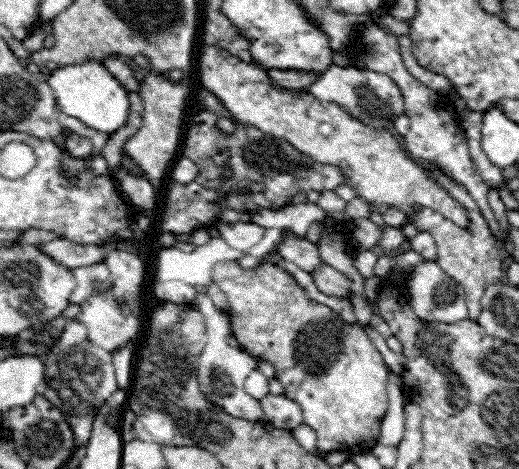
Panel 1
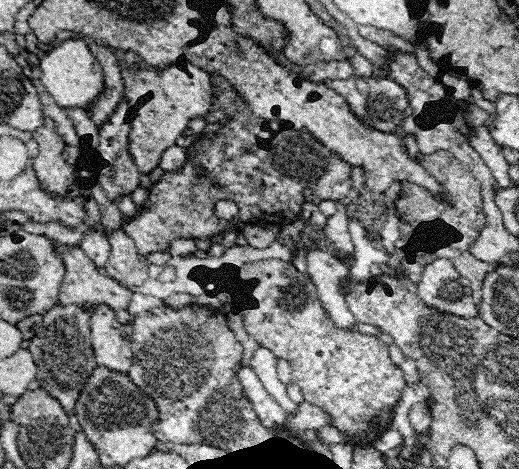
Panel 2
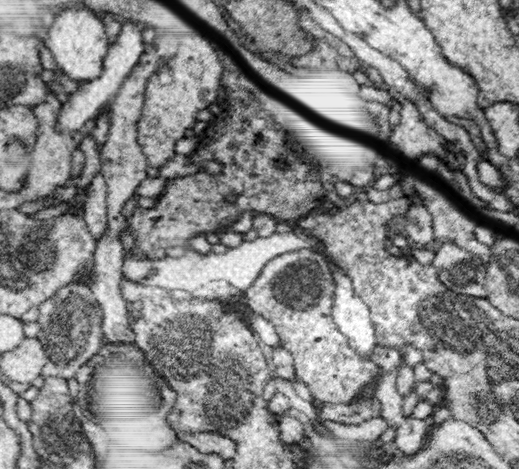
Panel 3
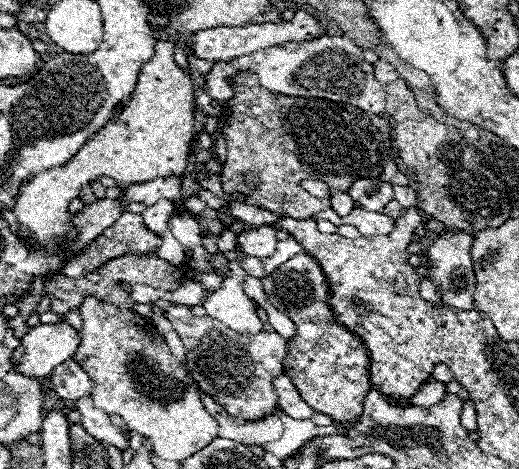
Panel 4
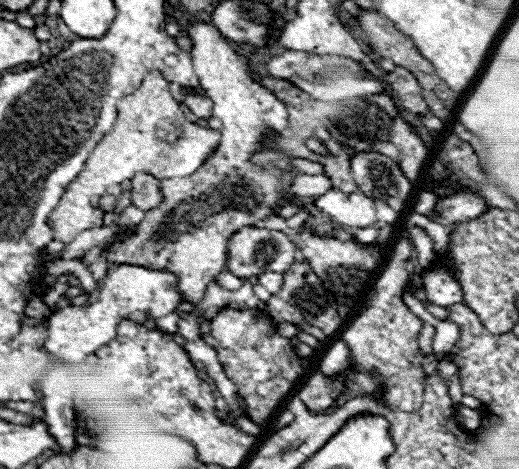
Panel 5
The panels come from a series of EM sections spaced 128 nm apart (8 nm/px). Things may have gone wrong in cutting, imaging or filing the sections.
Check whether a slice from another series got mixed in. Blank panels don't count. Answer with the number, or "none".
none

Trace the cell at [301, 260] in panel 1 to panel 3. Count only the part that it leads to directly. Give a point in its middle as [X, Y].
[352, 317]

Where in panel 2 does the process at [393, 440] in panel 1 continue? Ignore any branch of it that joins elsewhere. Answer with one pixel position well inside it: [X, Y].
[392, 440]

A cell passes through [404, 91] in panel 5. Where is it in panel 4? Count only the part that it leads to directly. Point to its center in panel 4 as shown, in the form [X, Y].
[384, 73]

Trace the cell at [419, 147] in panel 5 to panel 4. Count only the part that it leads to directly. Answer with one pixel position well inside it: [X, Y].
[284, 141]

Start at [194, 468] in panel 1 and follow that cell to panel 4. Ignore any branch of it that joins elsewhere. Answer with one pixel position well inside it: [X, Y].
[249, 432]

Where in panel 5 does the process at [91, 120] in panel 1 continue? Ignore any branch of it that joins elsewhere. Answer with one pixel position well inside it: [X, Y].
[88, 10]

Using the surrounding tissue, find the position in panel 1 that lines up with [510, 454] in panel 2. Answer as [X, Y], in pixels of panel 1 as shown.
[500, 452]

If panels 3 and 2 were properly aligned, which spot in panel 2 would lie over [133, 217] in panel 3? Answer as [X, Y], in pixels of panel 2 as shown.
[128, 225]

